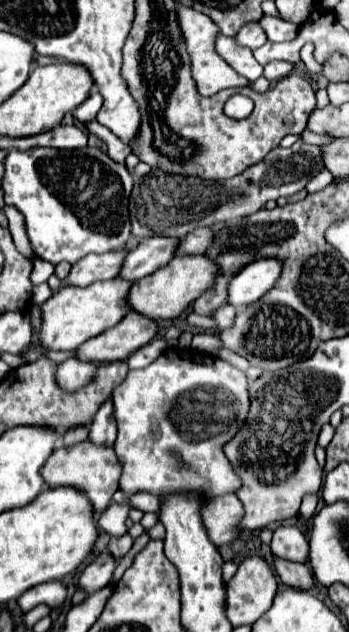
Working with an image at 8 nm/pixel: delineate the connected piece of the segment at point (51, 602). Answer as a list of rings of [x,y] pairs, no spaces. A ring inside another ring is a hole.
[[[52,581],[52,583],[42,583],[32,587],[32,591],[26,591],[20,599],[18,605],[24,613],[34,609],[36,605],[48,605],[50,609],[56,609],[64,603],[66,599],[66,583],[62,581]]]

